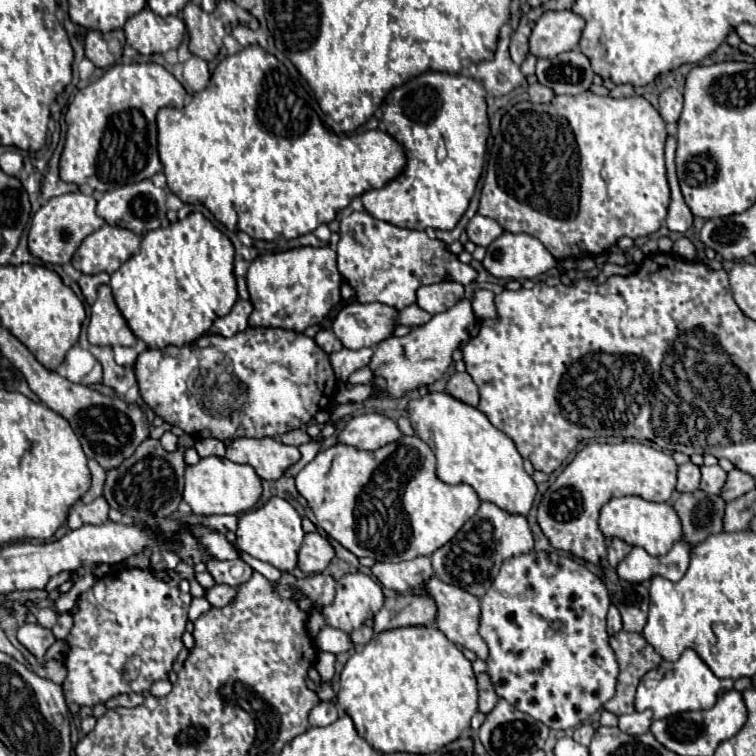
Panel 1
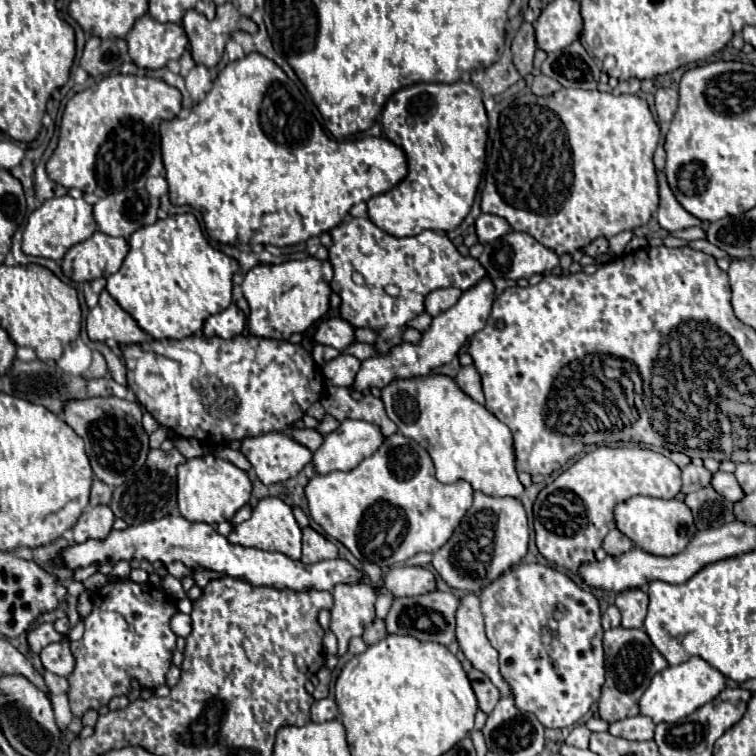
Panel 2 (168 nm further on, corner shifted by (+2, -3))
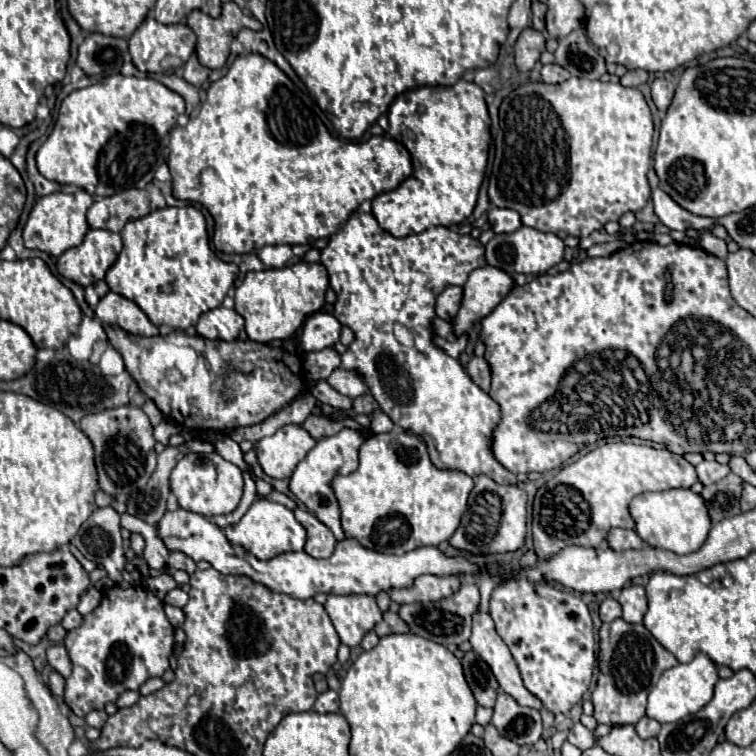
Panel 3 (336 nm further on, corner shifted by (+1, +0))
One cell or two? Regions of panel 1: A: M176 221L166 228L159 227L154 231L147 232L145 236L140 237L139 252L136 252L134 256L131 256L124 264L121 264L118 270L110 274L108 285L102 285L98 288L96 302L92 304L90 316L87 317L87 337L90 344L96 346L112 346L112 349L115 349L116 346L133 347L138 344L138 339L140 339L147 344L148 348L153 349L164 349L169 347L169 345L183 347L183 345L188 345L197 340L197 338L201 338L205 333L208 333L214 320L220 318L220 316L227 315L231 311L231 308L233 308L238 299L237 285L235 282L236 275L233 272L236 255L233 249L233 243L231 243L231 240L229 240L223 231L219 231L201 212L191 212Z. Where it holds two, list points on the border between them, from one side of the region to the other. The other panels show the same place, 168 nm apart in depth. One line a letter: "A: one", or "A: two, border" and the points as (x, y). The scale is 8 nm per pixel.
A: two, border (107, 285), (110, 287), (118, 310), (137, 339)

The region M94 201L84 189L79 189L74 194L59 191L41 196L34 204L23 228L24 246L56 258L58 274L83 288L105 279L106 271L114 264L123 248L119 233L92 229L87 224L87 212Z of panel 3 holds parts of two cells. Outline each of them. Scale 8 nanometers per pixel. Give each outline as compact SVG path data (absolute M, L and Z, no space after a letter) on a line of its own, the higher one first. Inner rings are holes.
M79 189L74 194L59 191L39 197L23 228L24 246L45 252L54 258L61 256L70 248L79 246L90 229L87 224L87 212L94 201L95 199L84 189Z
M90 228L79 246L56 258L56 270L60 276L86 288L105 279L106 271L114 264L122 248L119 233Z

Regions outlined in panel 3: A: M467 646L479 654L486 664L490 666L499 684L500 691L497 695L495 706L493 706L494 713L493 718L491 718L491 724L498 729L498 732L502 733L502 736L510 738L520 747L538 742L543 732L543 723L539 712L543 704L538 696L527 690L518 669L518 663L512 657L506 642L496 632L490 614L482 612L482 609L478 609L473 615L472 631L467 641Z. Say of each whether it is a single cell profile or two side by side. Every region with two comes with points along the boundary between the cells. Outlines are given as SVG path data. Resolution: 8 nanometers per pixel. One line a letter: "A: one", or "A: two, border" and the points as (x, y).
A: two, border (500, 690), (509, 693), (521, 705), (538, 711)

